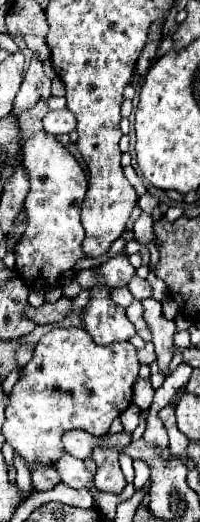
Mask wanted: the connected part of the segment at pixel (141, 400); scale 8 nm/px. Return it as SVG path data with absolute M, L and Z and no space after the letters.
M138 379L134 383L134 403L140 407L140 411L144 411L144 407L150 407L154 399L154 389L150 385L150 379Z

